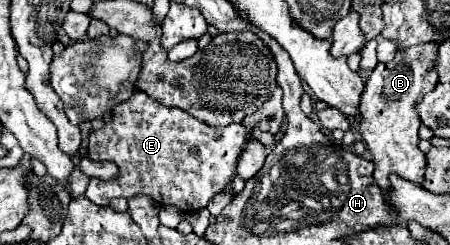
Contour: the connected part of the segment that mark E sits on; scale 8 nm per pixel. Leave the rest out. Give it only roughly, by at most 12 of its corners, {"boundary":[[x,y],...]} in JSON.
{"boundary":[[135,91],[89,135],[111,181],[85,197],[207,207],[247,131]]}

